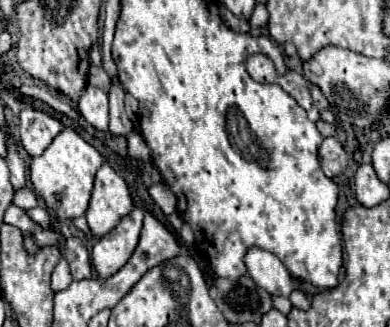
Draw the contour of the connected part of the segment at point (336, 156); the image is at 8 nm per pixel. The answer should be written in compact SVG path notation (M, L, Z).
M326 137L322 141L322 145L318 147L318 157L320 157L322 171L328 177L340 175L346 169L346 163L348 163L346 151L344 151L344 147L340 145L340 141L336 137Z

